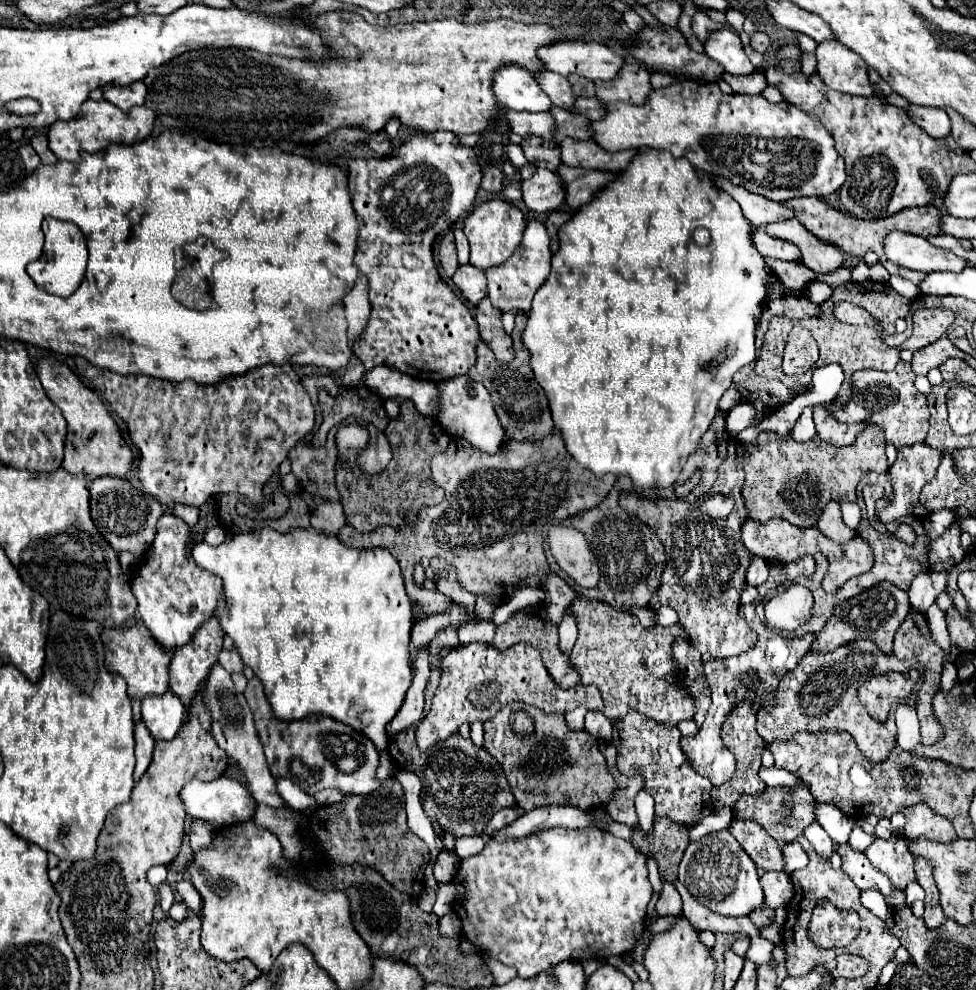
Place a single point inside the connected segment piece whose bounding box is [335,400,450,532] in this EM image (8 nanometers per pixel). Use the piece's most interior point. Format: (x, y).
(394, 497)

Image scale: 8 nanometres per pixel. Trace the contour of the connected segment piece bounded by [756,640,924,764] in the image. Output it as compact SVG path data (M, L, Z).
M858 640L846 646L836 648L830 654L816 654L808 652L796 666L796 670L784 674L780 686L776 688L774 704L764 706L758 710L756 716L756 730L760 738L768 744L778 740L790 740L798 732L820 732L820 730L844 730L850 732L856 740L858 750L874 764L884 762L896 742L896 722L890 716L884 724L878 724L868 716L858 700L858 682L862 678L872 678L884 672L900 672L916 666L920 672L924 670L918 660L904 662L898 660L894 654L884 654L872 640Z

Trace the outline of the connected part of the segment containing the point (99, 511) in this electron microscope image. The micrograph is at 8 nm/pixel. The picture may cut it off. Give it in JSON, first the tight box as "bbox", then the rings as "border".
{"bbox":[90,478,164,552],"border":[[[96,478],[90,484],[90,508],[92,518],[100,530],[100,534],[110,542],[110,546],[116,552],[144,552],[154,540],[156,534],[156,522],[164,514],[160,502],[152,498],[150,494],[144,494],[136,490],[128,480],[124,478]]]}

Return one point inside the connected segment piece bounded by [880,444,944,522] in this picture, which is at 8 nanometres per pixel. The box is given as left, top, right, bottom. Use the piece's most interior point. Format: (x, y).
(915, 466)

